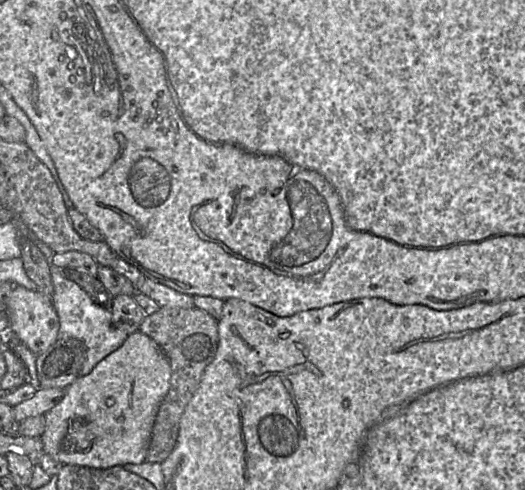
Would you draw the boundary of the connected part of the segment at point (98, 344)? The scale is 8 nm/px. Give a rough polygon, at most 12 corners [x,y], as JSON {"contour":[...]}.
{"contour":[[51,265],[58,339],[84,343],[87,375],[128,334]]}

